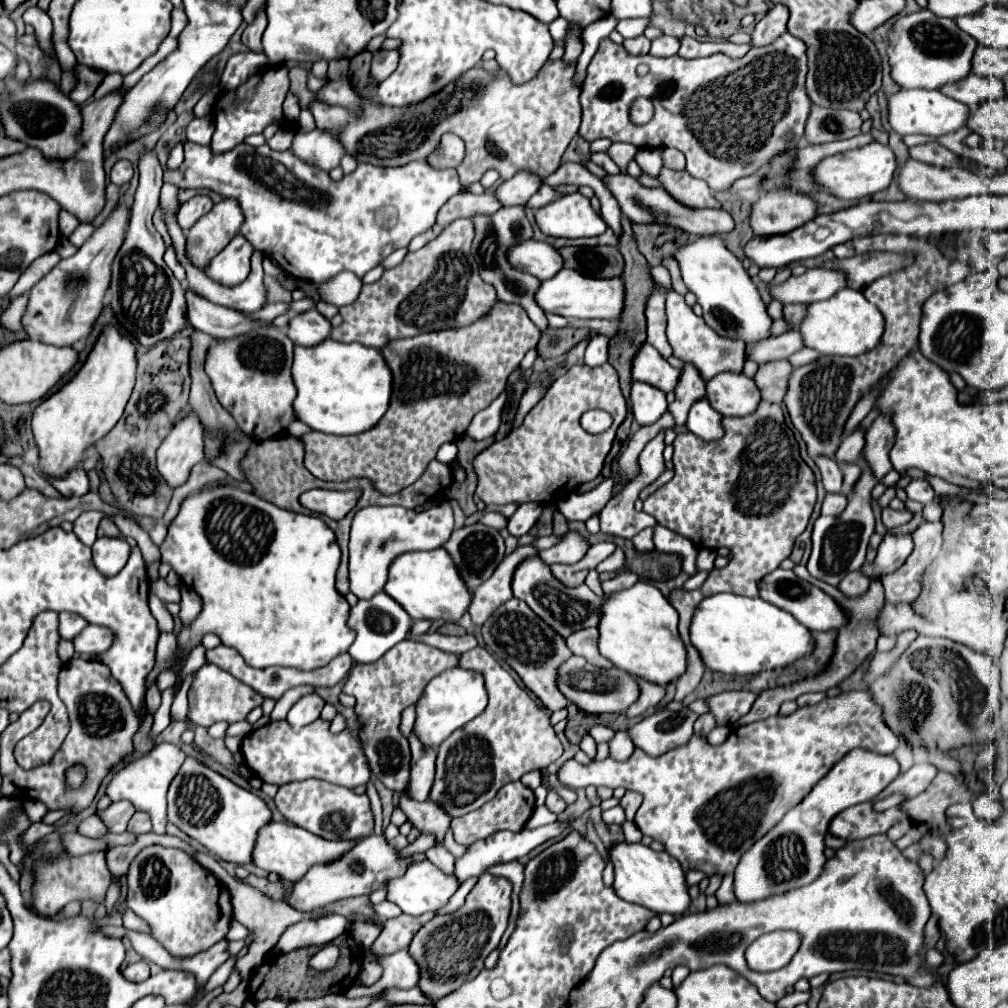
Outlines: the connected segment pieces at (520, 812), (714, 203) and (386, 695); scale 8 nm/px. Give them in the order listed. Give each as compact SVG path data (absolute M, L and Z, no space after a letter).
M510 782L506 786L502 786L502 790L498 790L498 796L494 796L494 800L490 800L490 804L484 804L482 808L460 816L460 818L452 818L452 834L454 840L458 844L470 846L476 840L484 840L494 832L500 830L510 830L510 832L520 832L524 828L524 824L528 822L530 814L534 810L534 792L530 788L526 788L522 782Z
M662 168L658 174L658 182L674 200L686 204L688 208L720 208L720 202L712 196L708 184L702 180L694 180L684 170L676 172Z
M402 640L392 650L388 650L378 662L354 664L354 668L350 670L350 676L342 692L356 698L354 710L358 722L362 724L360 740L362 740L364 754L368 758L372 772L380 778L380 782L386 788L402 792L410 776L410 748L408 748L408 740L400 734L398 728L402 710L412 706L414 700L418 700L422 688L426 688L426 684L434 676L438 676L448 668L456 668L458 660L460 660L458 654L448 654L420 642Z

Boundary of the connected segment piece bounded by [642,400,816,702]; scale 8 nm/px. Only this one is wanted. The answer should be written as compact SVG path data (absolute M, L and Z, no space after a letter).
M762 400L758 408L744 418L724 416L722 426L724 436L714 442L704 442L700 436L688 430L678 432L672 456L674 476L652 496L648 496L642 508L646 514L656 518L660 526L666 526L692 540L696 548L716 550L728 547L732 560L744 562L728 564L726 568L708 576L698 590L674 590L674 608L680 614L678 630L686 646L688 660L686 672L678 678L678 688L674 694L676 702L682 702L684 696L694 692L704 674L702 658L688 640L690 616L694 614L698 602L718 592L758 596L758 580L776 570L780 562L790 556L794 540L804 532L816 504L814 474L800 458L798 442L784 422L780 404Z

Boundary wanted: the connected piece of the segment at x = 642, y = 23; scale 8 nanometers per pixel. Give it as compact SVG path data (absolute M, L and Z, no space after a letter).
M628 18L628 20L620 20L616 30L624 36L624 38L636 38L642 36L644 30L648 26L648 18Z

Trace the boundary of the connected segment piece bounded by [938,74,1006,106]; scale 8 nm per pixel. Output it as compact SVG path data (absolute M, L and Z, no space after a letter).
M968 74L966 80L944 84L938 90L946 96L952 96L954 100L962 100L962 104L966 104L966 106L974 106L984 100L998 100L998 98L1006 96L1000 80L994 82L990 78L974 76L974 74Z

